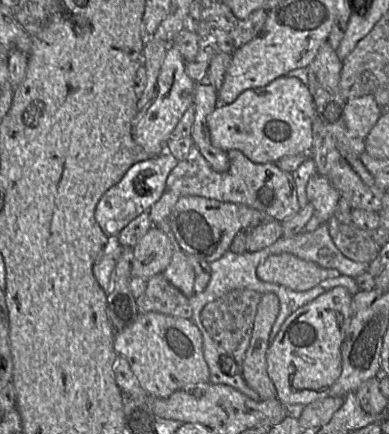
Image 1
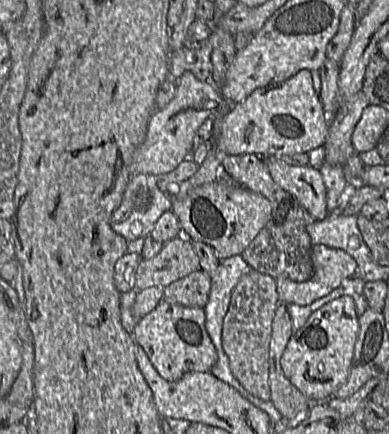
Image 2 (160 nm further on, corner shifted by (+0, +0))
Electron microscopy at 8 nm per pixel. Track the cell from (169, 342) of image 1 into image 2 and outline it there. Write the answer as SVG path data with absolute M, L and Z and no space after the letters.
M162 300L152 311L137 320L131 337L145 351L159 375L169 382L177 381L189 372L209 372L217 362L215 346L205 327L204 308L184 307Z

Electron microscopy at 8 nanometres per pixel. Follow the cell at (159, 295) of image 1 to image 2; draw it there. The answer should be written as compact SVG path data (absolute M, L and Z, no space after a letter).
M197 270L163 288L162 300L184 307L204 308L209 297L212 277Z

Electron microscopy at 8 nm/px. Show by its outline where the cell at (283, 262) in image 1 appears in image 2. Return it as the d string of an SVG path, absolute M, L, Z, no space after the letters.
M313 245L311 260L314 267L314 274L310 280L295 282L284 277L276 278L277 292L281 303L298 304L301 306L309 305L315 300L330 294L344 279L356 275L356 260L342 249L331 248L325 245Z

